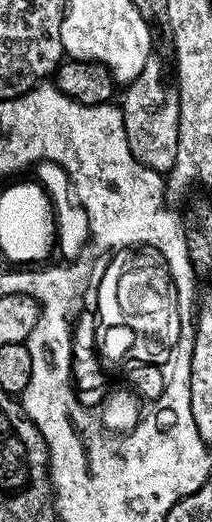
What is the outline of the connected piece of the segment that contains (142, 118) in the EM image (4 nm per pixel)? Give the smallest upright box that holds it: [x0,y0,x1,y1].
[120,57,178,173]

